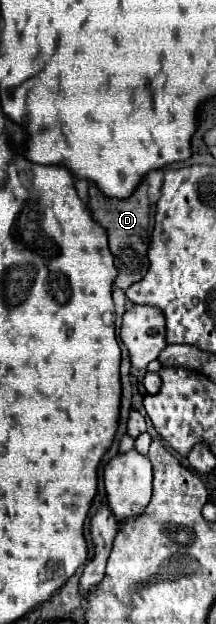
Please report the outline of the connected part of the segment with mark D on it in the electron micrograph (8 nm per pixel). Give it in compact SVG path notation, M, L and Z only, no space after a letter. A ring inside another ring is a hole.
M142 180L138 184L138 190L128 196L126 200L108 198L100 192L100 188L90 182L90 210L98 224L102 224L108 232L108 244L110 252L114 256L114 264L118 268L118 276L114 280L116 288L130 288L134 282L142 280L142 276L148 272L148 220L150 220L150 200L148 200L148 180Z

